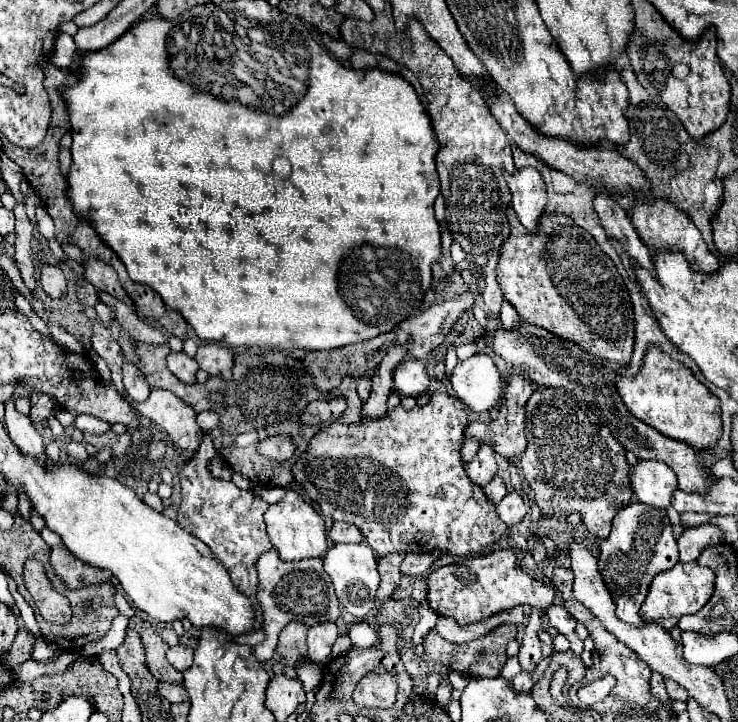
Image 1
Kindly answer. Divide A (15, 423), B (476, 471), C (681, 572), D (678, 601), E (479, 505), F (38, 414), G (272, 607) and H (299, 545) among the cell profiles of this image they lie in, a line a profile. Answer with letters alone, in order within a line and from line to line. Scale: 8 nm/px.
A
B
C D
E
F
G
H

